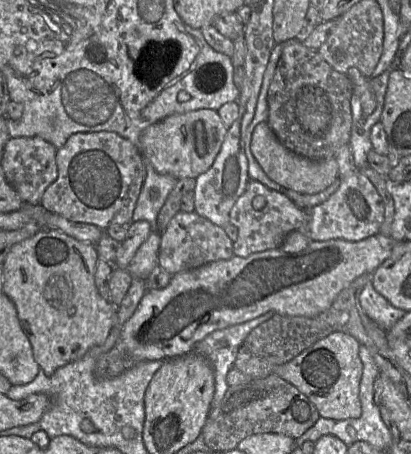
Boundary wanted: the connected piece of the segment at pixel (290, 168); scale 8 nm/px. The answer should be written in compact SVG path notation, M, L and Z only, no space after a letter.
M266 121L255 127L250 148L266 175L286 189L301 194L316 194L339 178L339 167L335 158L314 161L294 154L281 144Z

